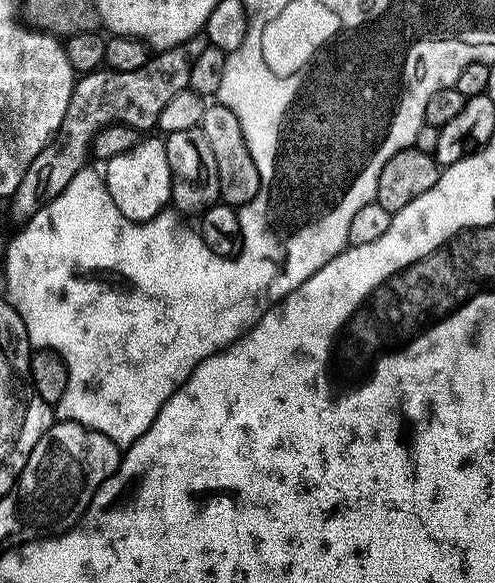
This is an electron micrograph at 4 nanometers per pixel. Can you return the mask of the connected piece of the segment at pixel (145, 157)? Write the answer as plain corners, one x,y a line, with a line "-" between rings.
154,136
147,140
139,139
134,147
124,154
105,161
104,179
108,194
112,202
116,202
120,214
130,220
151,220
171,203
170,167
165,139
157,140

